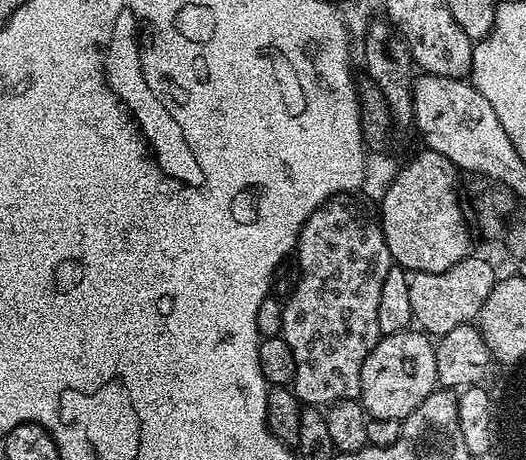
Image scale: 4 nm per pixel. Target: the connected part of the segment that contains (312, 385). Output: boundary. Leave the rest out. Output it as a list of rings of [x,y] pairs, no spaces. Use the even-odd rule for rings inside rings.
[[[342,195],[332,201],[327,201],[321,205],[307,218],[300,226],[301,234],[295,241],[295,257],[297,253],[296,268],[299,270],[297,285],[284,302],[283,327],[279,330],[279,335],[291,347],[291,355],[295,355],[295,379],[291,389],[301,403],[309,407],[328,407],[334,405],[336,401],[352,401],[360,398],[361,395],[361,372],[363,363],[367,355],[375,348],[383,334],[379,331],[379,291],[383,288],[383,279],[387,279],[387,271],[391,267],[391,258],[387,239],[381,230],[381,219],[376,208],[373,209],[365,201],[352,201],[354,198],[349,195]]]

